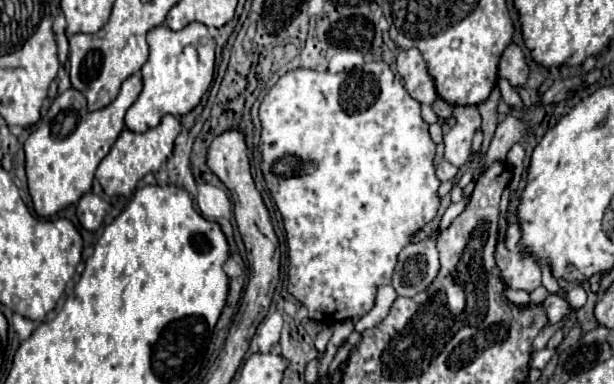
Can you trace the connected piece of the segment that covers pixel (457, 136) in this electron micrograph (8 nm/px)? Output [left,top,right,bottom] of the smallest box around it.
[444,107,480,167]

